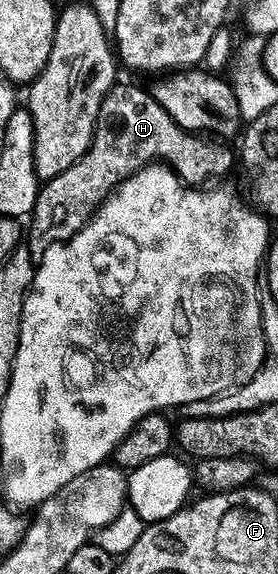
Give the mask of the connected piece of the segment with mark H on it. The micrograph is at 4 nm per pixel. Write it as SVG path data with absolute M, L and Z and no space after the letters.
M116 83L101 103L89 151L85 151L85 155L81 155L69 171L61 171L61 175L42 182L35 209L29 218L29 248L32 254L42 254L48 245L61 243L79 232L115 186L154 161L170 165L186 185L196 187L206 186L214 182L211 181L214 177L231 173L233 166L227 162L227 156L232 150L223 145L226 144L212 143L202 136L187 133L173 123L173 119L169 119L169 111L165 111L165 107L161 107L146 88Z

